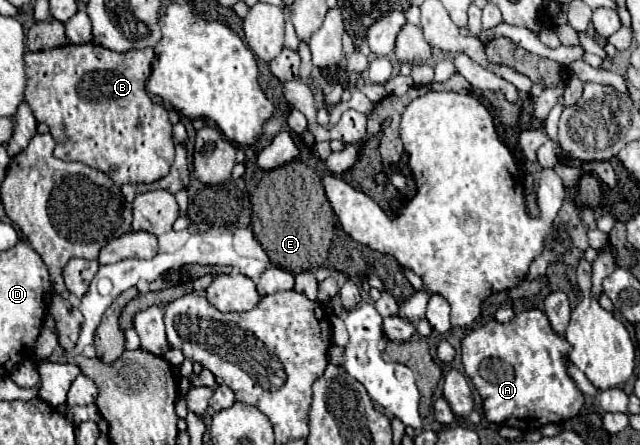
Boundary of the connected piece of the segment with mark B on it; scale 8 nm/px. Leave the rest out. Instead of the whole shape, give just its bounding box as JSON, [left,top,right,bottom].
[25,43,175,185]

